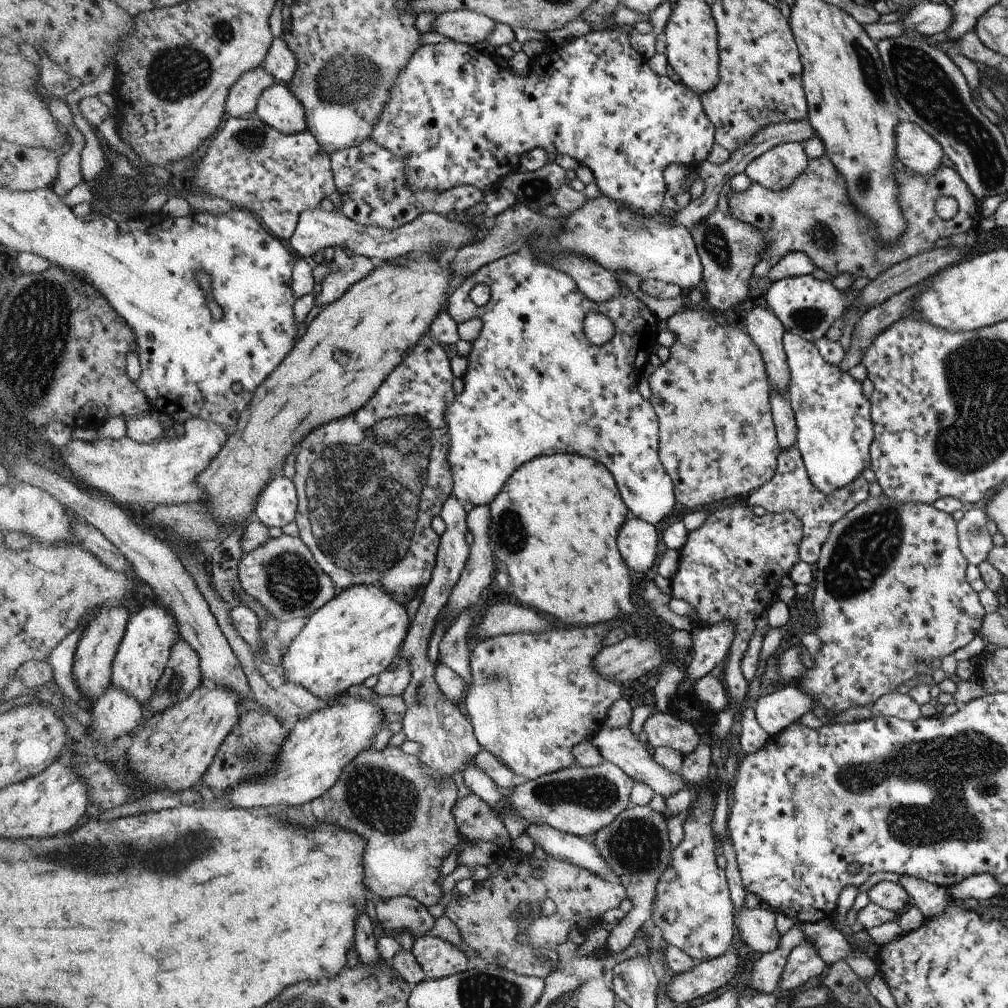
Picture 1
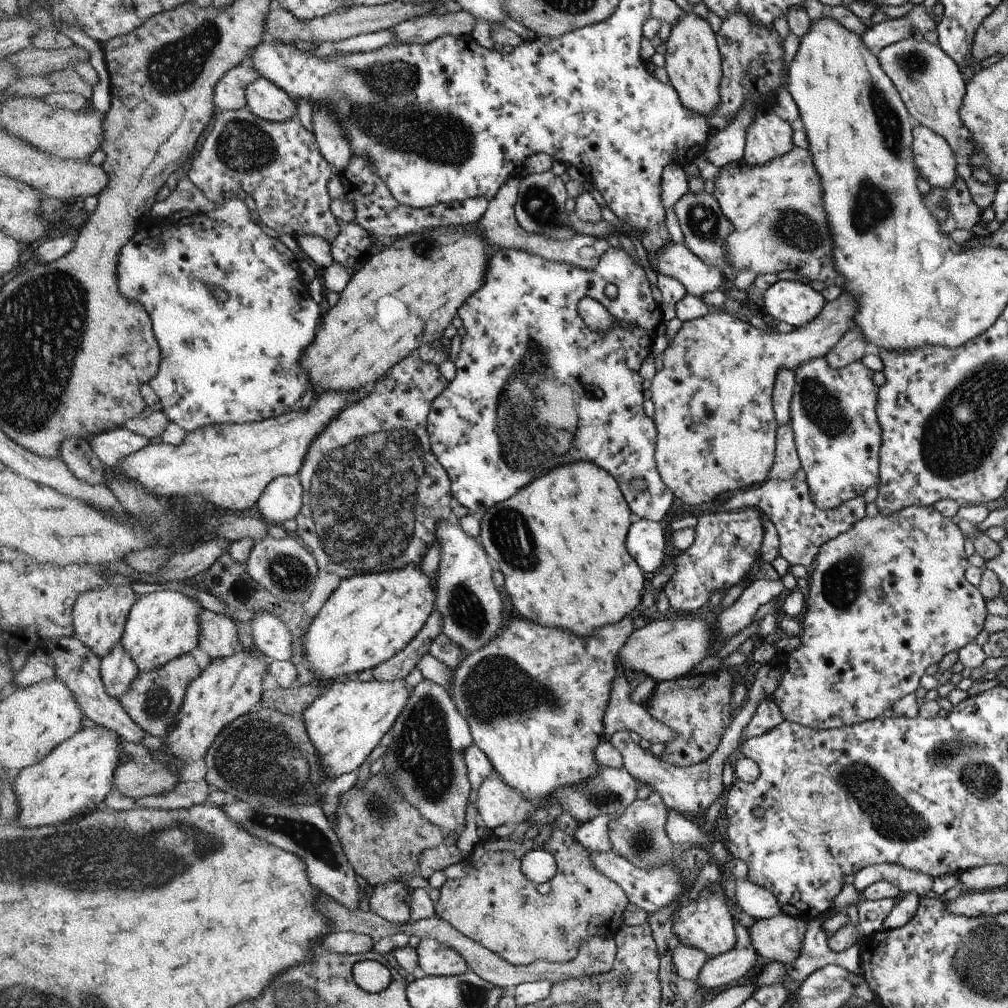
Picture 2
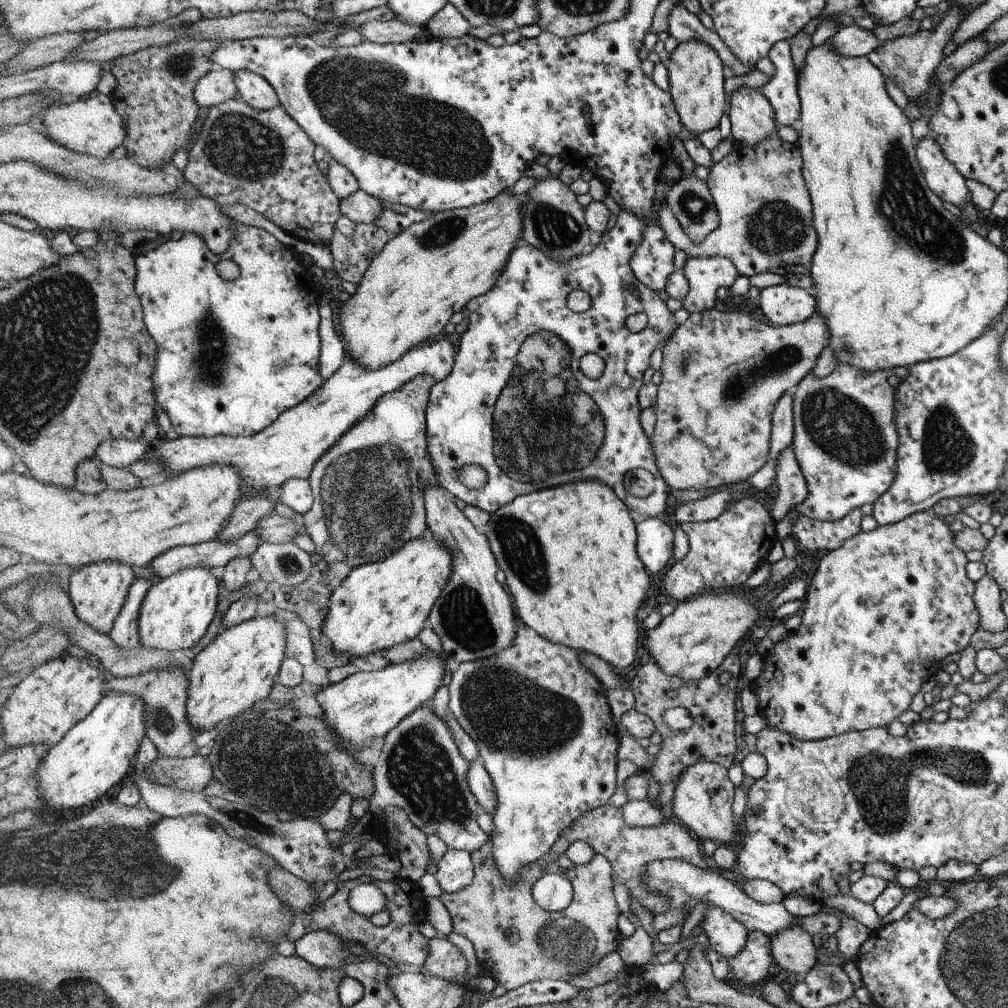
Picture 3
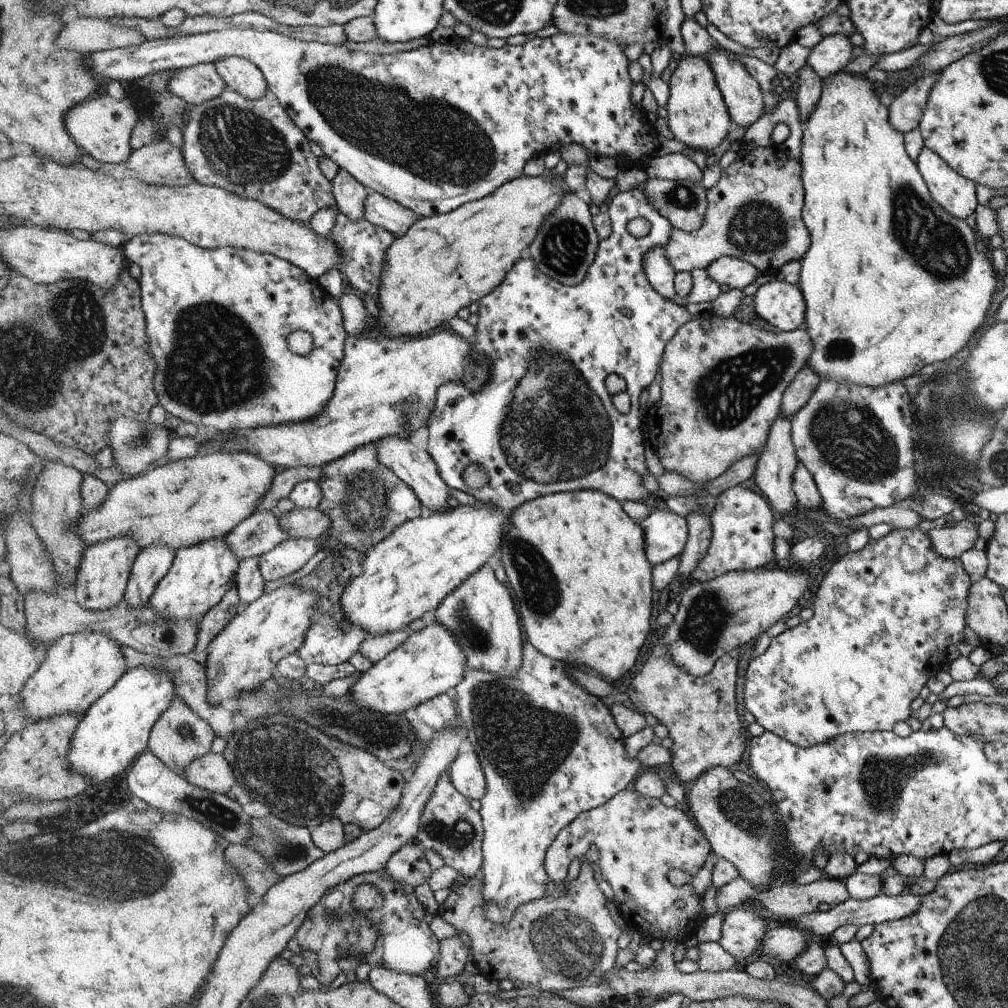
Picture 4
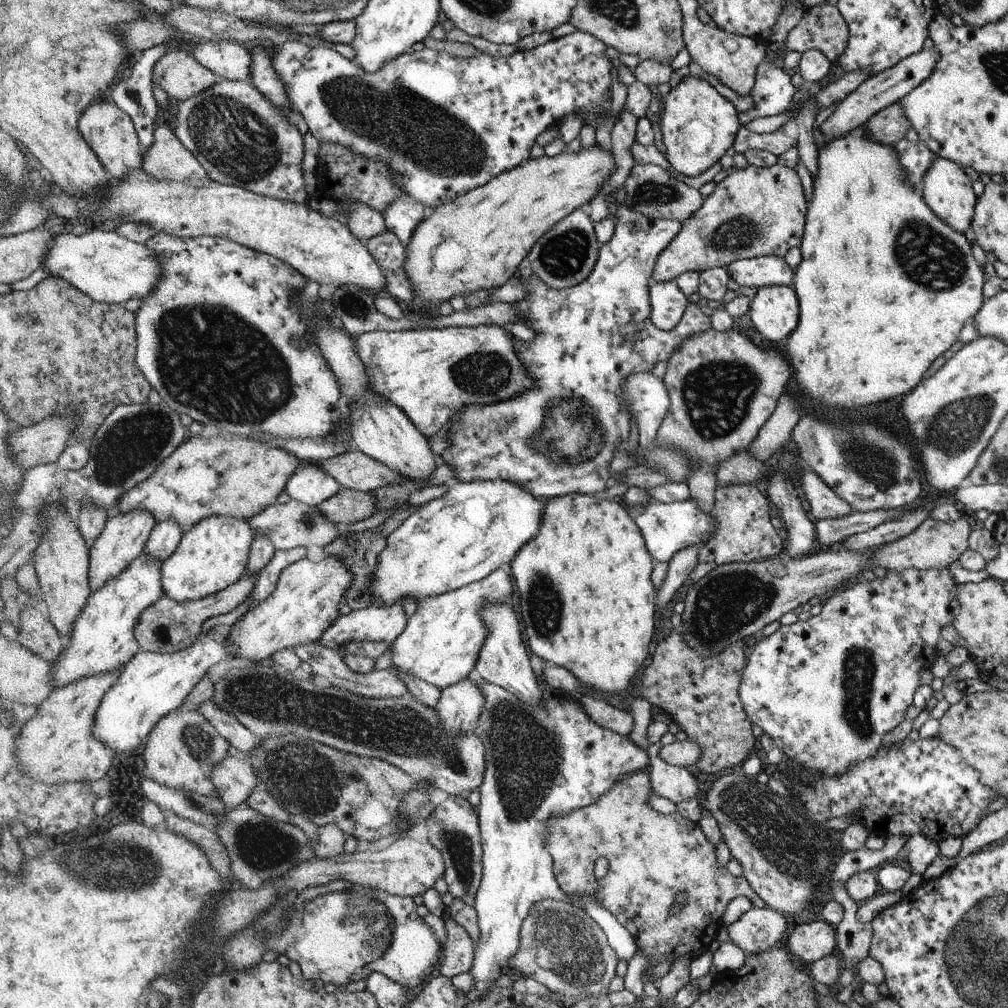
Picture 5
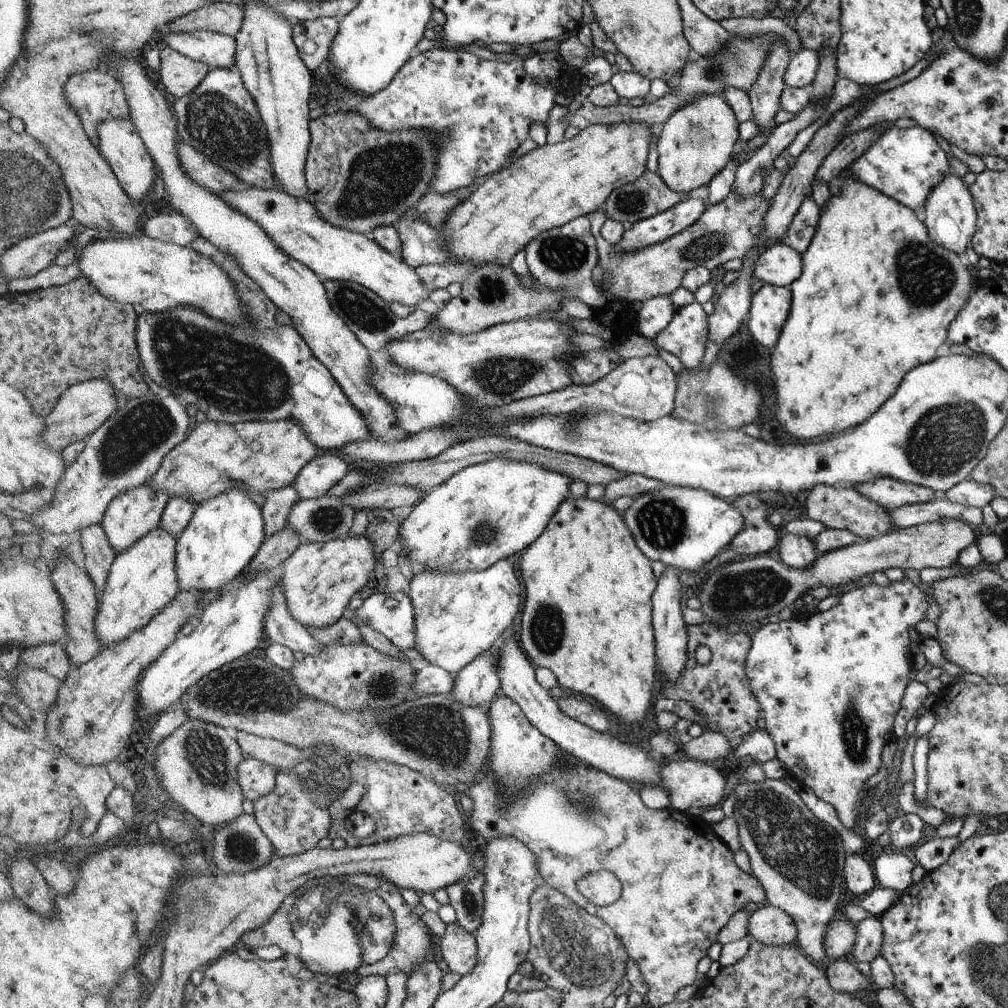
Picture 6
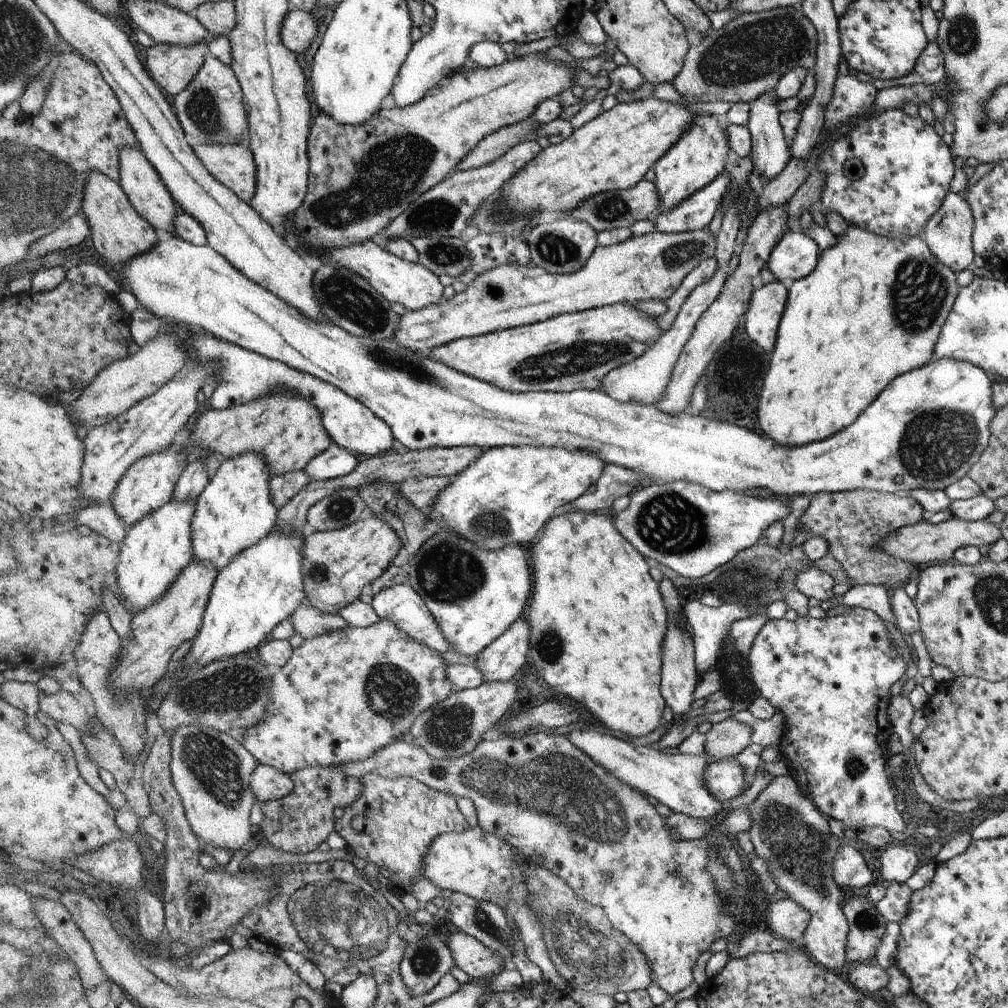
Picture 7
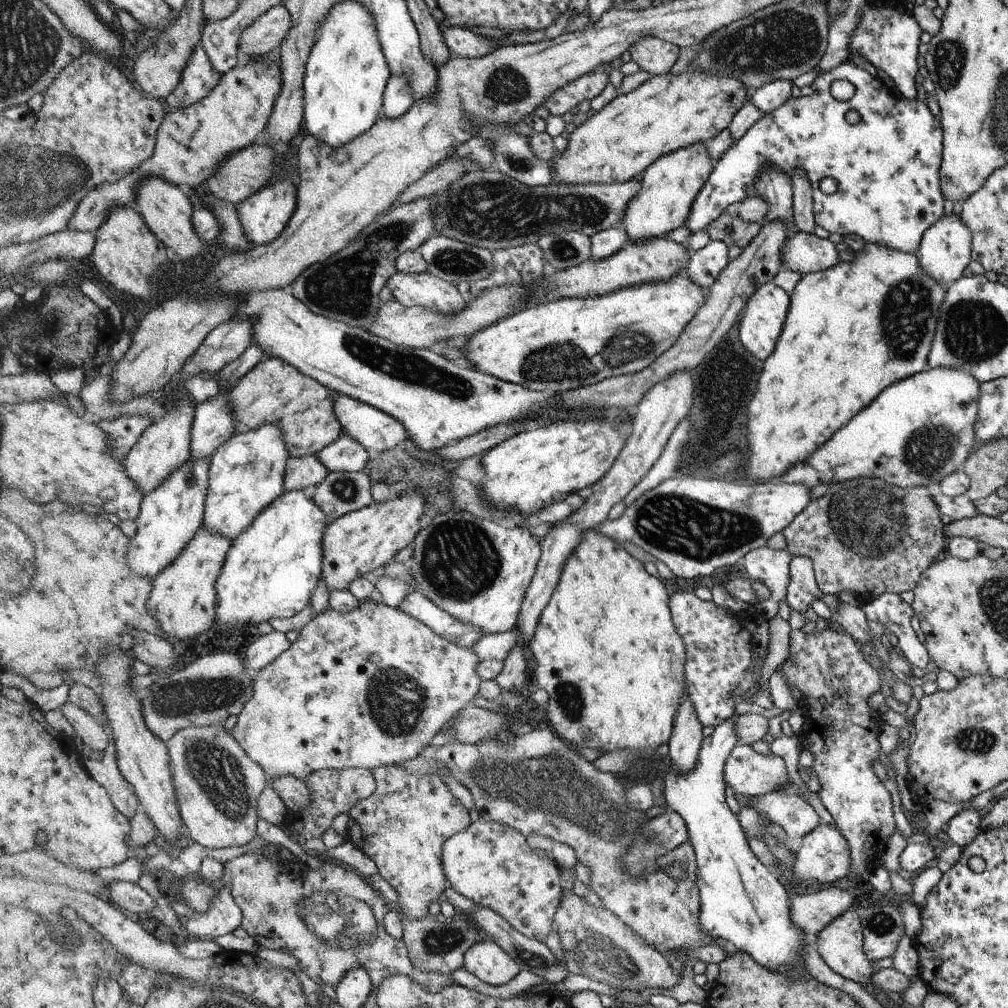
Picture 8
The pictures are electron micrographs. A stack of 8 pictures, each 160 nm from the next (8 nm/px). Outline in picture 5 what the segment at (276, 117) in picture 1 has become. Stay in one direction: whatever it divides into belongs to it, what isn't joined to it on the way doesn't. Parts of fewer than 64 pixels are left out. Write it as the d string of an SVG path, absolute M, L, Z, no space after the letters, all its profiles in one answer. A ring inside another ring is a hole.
M215 37L197 44L193 53L204 66L221 78L250 81L252 60L247 44Z

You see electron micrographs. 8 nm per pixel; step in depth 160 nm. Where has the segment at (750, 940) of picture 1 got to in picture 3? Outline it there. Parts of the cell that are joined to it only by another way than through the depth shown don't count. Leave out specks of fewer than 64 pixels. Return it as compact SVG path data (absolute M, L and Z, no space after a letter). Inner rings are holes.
M802 925L786 927L770 936L773 960L780 968L802 974L817 962L817 948L813 938Z

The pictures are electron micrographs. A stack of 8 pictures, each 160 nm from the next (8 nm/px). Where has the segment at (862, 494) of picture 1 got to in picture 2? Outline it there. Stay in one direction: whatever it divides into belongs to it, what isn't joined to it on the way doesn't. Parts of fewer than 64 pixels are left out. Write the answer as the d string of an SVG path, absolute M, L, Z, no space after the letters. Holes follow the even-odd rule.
M801 473L788 480L769 478L764 484L756 485L750 490L739 490L728 496L722 508L729 509L760 509L769 517L777 528L779 536L779 555L785 558L790 566L810 566L820 550L820 545L847 531L858 519L867 512L867 504L863 495L855 496L840 503L833 509L819 509L809 496L809 486Z

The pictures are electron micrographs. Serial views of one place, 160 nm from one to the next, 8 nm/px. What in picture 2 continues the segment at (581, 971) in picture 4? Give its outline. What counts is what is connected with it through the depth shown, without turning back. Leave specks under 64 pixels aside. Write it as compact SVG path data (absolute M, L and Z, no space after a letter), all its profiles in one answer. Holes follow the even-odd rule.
M554 826L550 832L547 839L538 839L532 834L520 843L506 841L497 836L480 840L470 855L470 874L459 879L446 879L440 889L440 897L435 903L435 914L447 920L468 938L479 942L515 966L528 966L536 961L573 961L585 938L592 935L602 935L616 940L621 934L622 912L630 903L627 894L594 868L591 852L574 837ZM538 848L552 854L557 864L556 874L550 880L551 891L546 894L540 894L536 884L532 884L521 871L521 858L528 851Z

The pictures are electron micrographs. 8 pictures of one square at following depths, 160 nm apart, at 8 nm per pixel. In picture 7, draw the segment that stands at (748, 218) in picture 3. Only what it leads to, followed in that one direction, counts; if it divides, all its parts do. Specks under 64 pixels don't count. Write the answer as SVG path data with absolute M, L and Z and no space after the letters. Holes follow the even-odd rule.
M700 229L685 233L661 233L654 231L639 237L630 237L624 242L602 246L597 245L588 262L575 273L557 275L532 264L518 266L507 264L497 266L488 272L478 275L462 293L456 293L451 299L442 300L422 310L408 311L400 317L395 336L398 342L412 352L427 354L437 346L456 341L459 338L493 333L504 329L529 325L564 313L579 313L618 303L638 303L649 299L665 301L675 294L676 289L686 280L688 273L702 261L707 261L716 254L718 240L708 229Z

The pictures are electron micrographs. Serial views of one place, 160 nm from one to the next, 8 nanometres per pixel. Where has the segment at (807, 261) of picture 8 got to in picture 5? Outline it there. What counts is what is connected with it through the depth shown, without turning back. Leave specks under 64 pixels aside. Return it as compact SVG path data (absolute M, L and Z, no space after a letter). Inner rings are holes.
M780 257L740 259L725 266L730 278L750 293L772 285L791 285L794 271Z

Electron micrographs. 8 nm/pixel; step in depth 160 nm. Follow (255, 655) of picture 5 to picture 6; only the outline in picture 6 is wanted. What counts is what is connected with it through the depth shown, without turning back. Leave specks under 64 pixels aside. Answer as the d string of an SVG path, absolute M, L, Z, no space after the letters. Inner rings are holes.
M352 534L345 539L336 539L327 543L302 543L284 563L283 577L279 580L285 596L288 612L295 621L305 629L322 629L338 622L346 610L346 606L356 592L360 592L366 582L368 574L376 566L374 548L366 537L354 537Z

